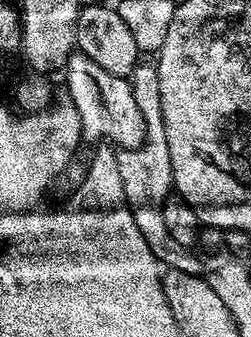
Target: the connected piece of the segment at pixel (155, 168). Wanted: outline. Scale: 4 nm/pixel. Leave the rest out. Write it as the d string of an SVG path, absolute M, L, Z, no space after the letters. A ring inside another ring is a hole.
M137 62L130 76L134 101L138 101L138 109L144 118L144 129L142 138L138 145L128 145L116 151L116 164L118 165L118 177L122 177L122 189L128 198L128 205L132 208L132 216L146 237L146 245L150 245L150 253L165 268L190 273L191 275L203 276L206 266L195 254L193 248L178 245L174 237L166 229L166 221L162 221L160 207L169 193L172 186L172 166L170 165L170 149L166 145L166 129L162 121L162 97L158 93L158 73L151 62ZM139 203L144 203L138 207ZM148 203L156 203L151 207Z

